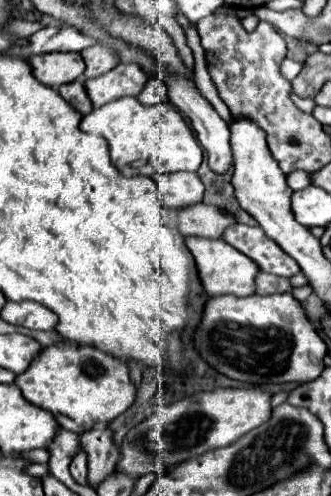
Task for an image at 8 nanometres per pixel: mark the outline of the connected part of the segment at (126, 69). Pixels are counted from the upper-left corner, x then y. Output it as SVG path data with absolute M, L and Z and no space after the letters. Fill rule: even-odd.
M128 62L128 64L118 64L114 70L98 78L86 80L84 84L94 108L98 108L122 96L138 96L146 86L148 78L150 76L138 64Z

